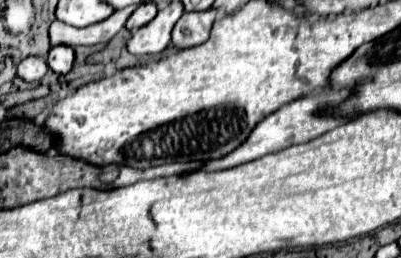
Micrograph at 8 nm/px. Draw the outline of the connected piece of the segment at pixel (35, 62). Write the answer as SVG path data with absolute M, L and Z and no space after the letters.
M27 57L19 63L17 77L21 77L27 83L33 83L33 81L39 81L47 71L49 67L45 65L45 57Z

